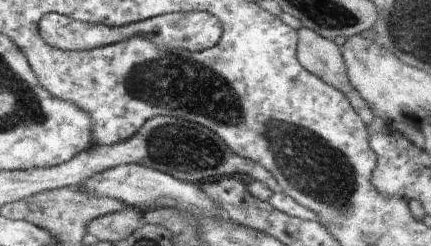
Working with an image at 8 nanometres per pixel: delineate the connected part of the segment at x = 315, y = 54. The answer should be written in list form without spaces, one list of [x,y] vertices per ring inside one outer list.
[[[301,28],[298,33],[297,58],[302,67],[339,89],[368,127],[374,115],[350,83],[341,47],[310,28]]]

